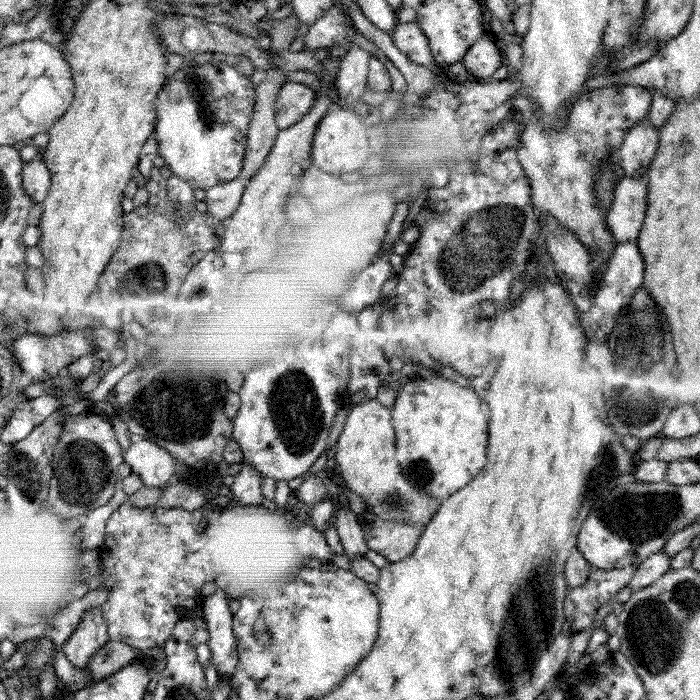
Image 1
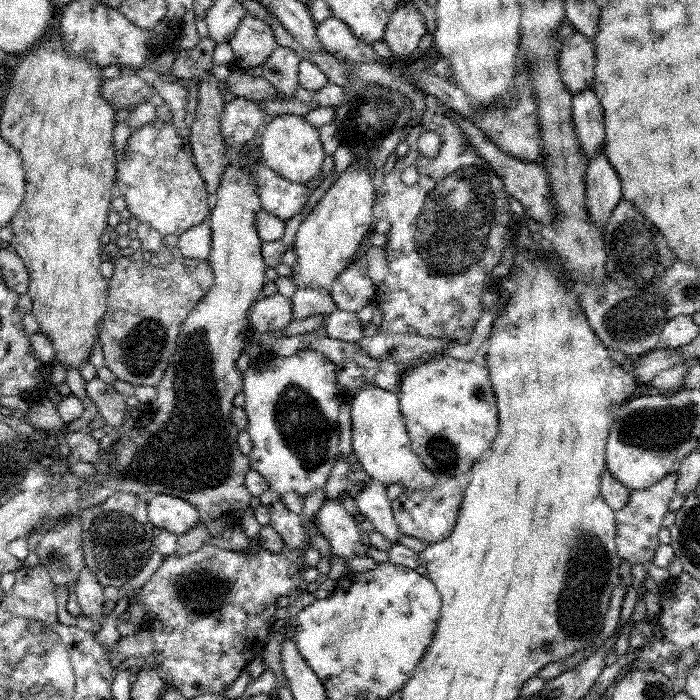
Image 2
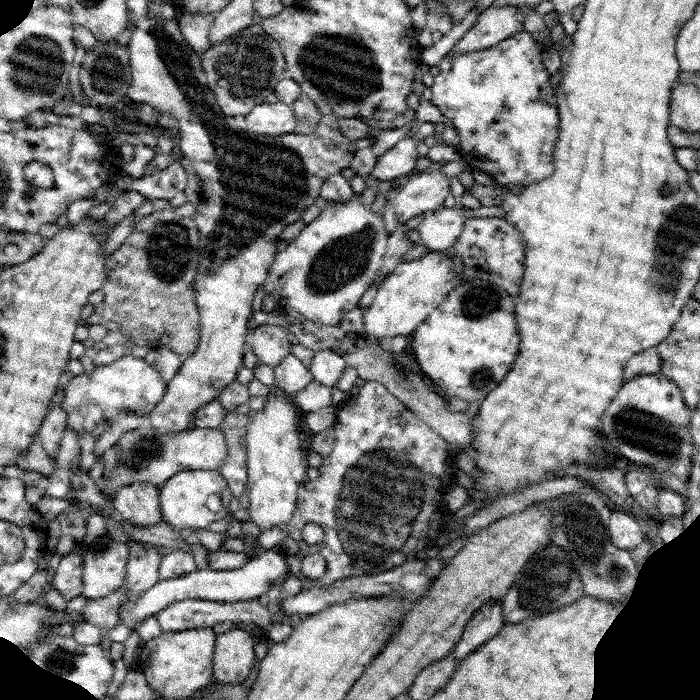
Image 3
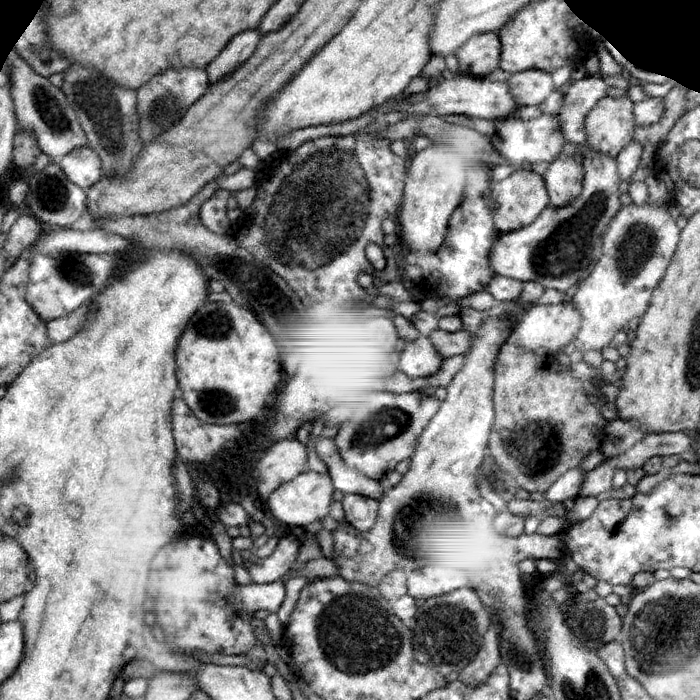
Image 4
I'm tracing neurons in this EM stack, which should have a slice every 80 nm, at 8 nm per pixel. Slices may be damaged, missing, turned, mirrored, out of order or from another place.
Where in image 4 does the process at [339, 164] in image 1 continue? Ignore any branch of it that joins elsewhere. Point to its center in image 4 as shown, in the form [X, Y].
[518, 201]

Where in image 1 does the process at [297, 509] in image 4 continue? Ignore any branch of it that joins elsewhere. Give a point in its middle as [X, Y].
[306, 540]

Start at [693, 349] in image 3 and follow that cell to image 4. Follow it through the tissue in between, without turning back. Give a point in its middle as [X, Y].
[18, 333]

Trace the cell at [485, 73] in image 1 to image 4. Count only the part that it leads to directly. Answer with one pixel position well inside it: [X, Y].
[479, 56]

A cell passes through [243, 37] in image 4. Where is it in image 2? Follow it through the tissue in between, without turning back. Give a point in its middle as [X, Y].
[604, 186]

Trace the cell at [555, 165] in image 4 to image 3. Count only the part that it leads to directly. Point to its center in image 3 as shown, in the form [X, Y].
[139, 504]

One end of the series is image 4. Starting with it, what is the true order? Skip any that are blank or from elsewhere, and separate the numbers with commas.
4, 3, 2, 1

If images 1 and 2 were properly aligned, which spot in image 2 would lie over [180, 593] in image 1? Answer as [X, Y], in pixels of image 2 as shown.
[244, 632]

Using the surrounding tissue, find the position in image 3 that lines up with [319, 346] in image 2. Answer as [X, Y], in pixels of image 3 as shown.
[320, 338]

